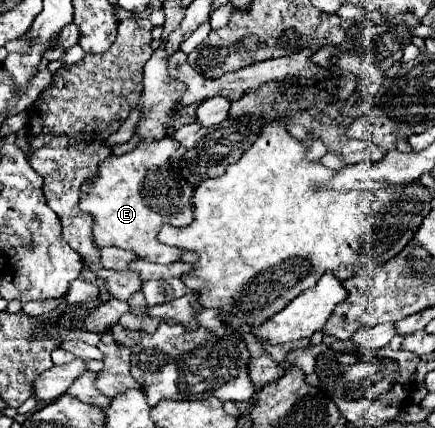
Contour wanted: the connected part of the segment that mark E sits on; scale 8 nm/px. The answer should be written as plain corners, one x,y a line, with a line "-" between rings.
166,136
162,140
144,140
132,152
100,162
98,180
94,180
90,190
84,186
80,208
94,216
94,240
102,248
118,246
134,250
138,256
158,264
172,264
182,258
182,250
158,240
162,224
188,226
194,220
194,186
182,180
170,166
170,156
178,148
178,142

